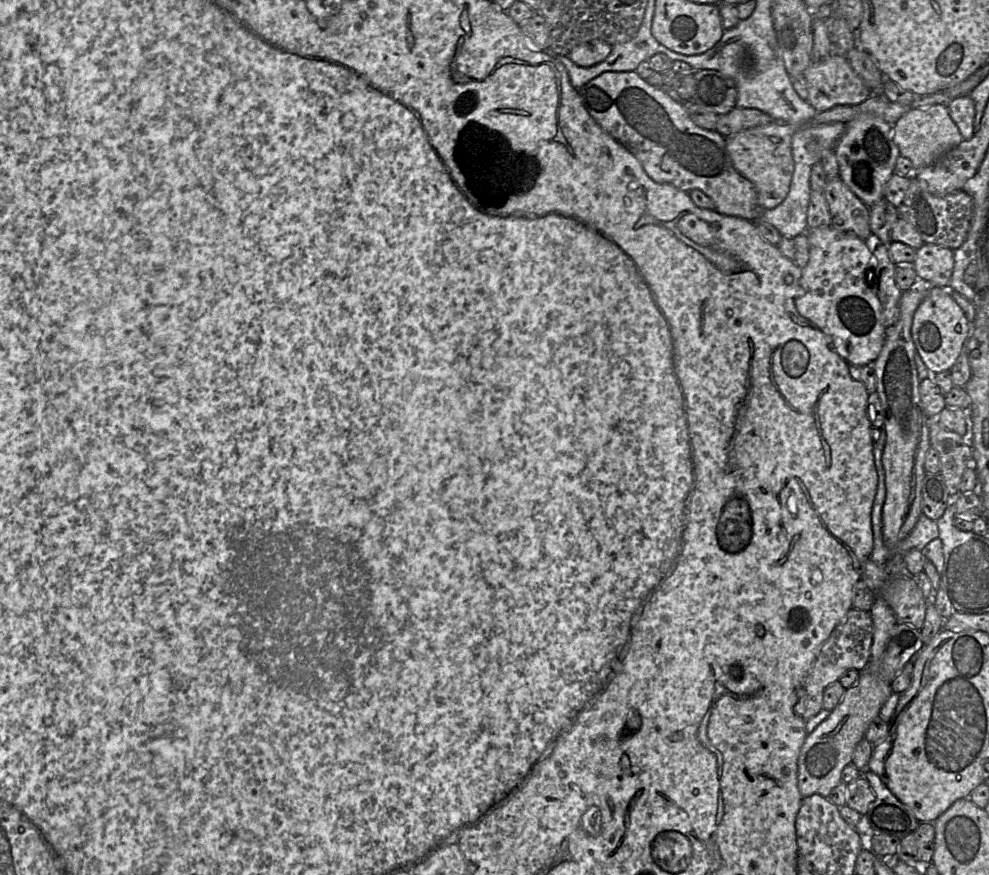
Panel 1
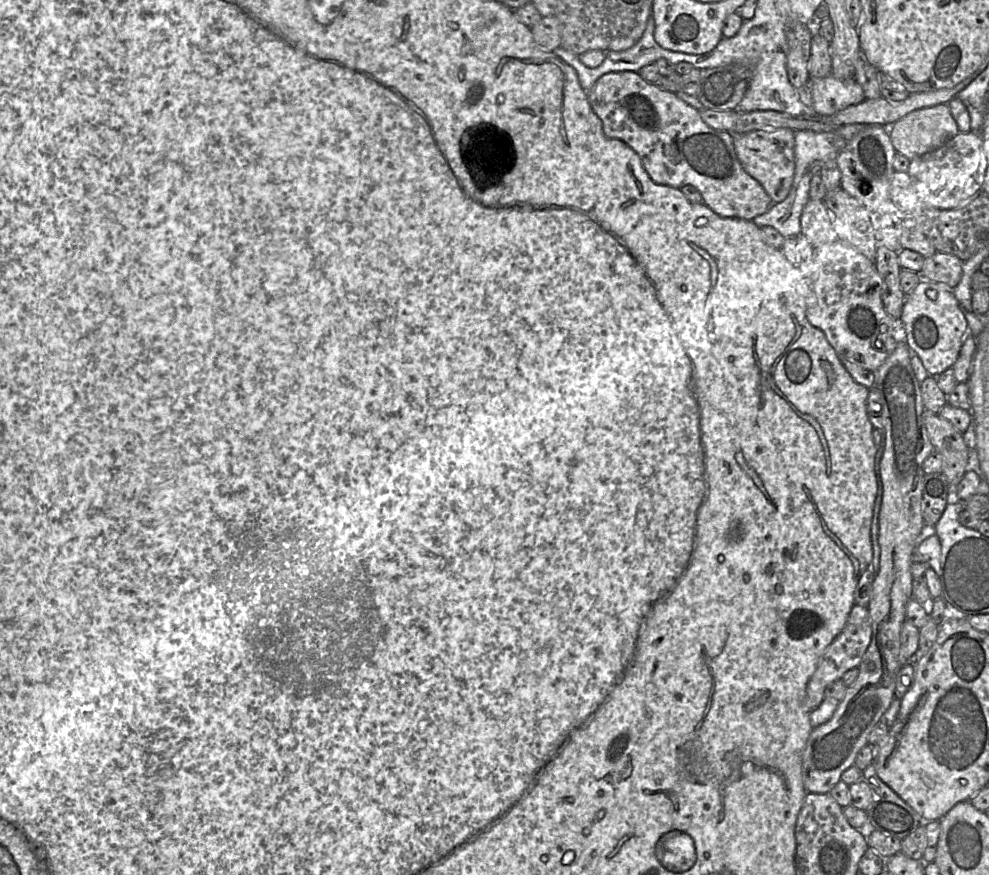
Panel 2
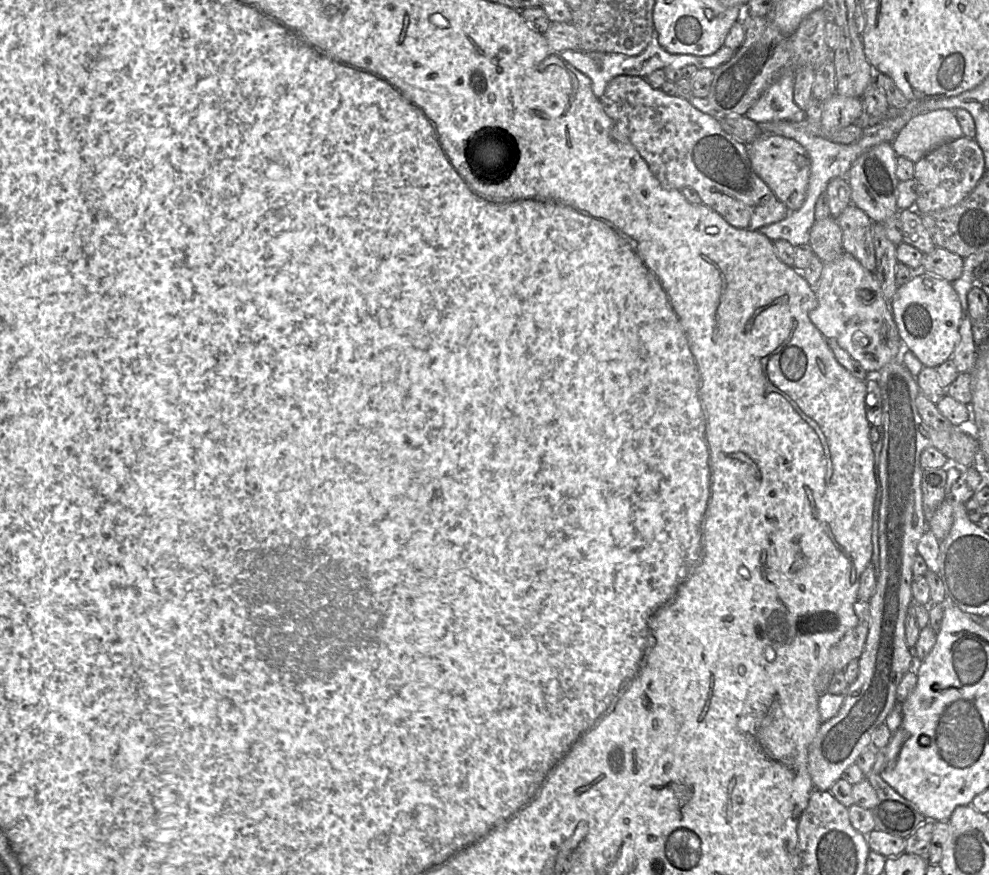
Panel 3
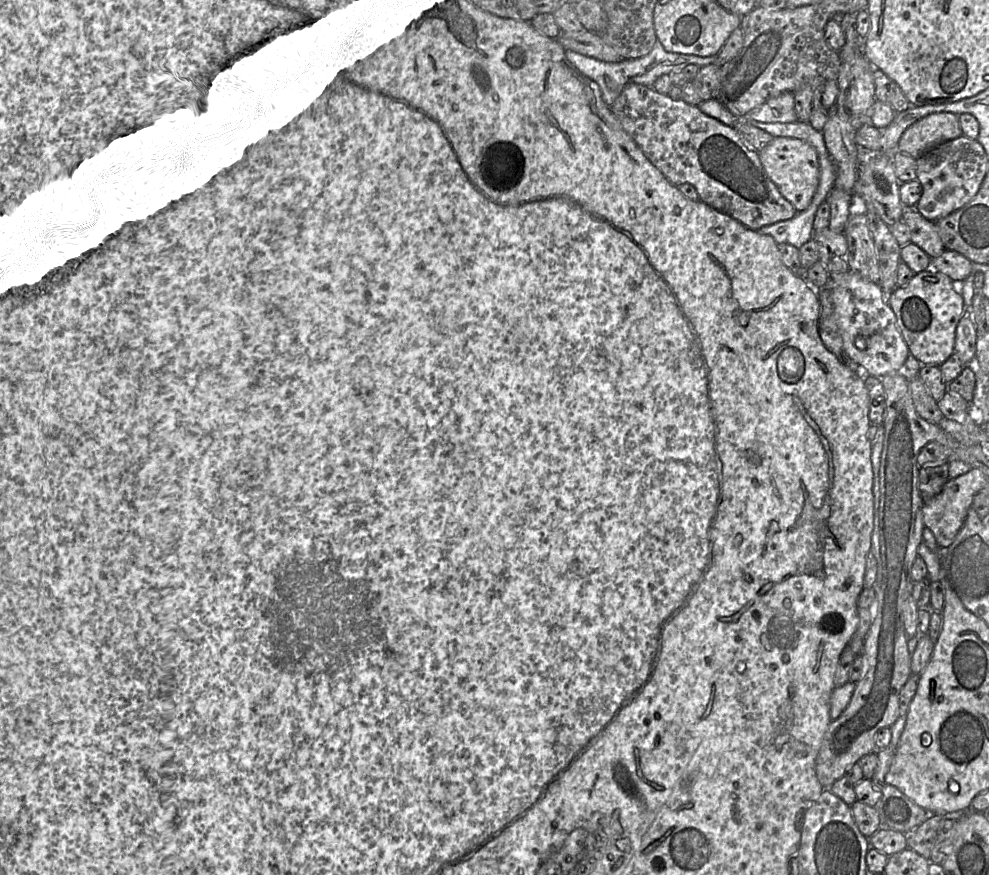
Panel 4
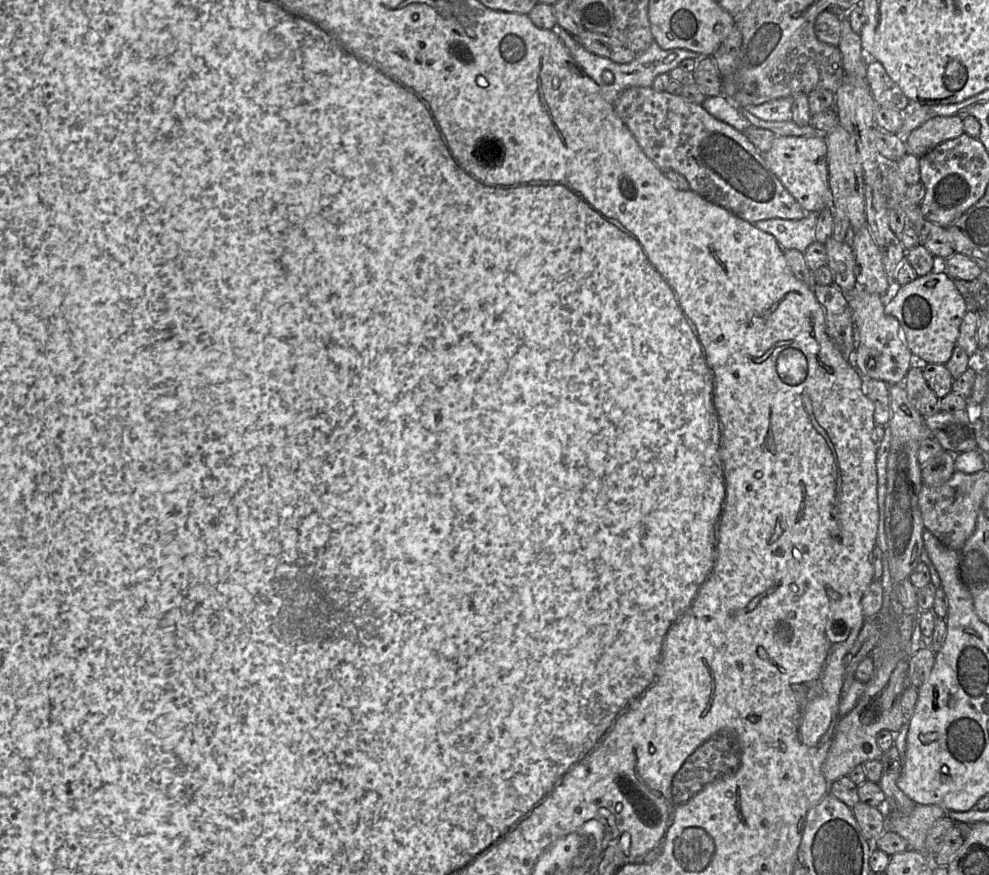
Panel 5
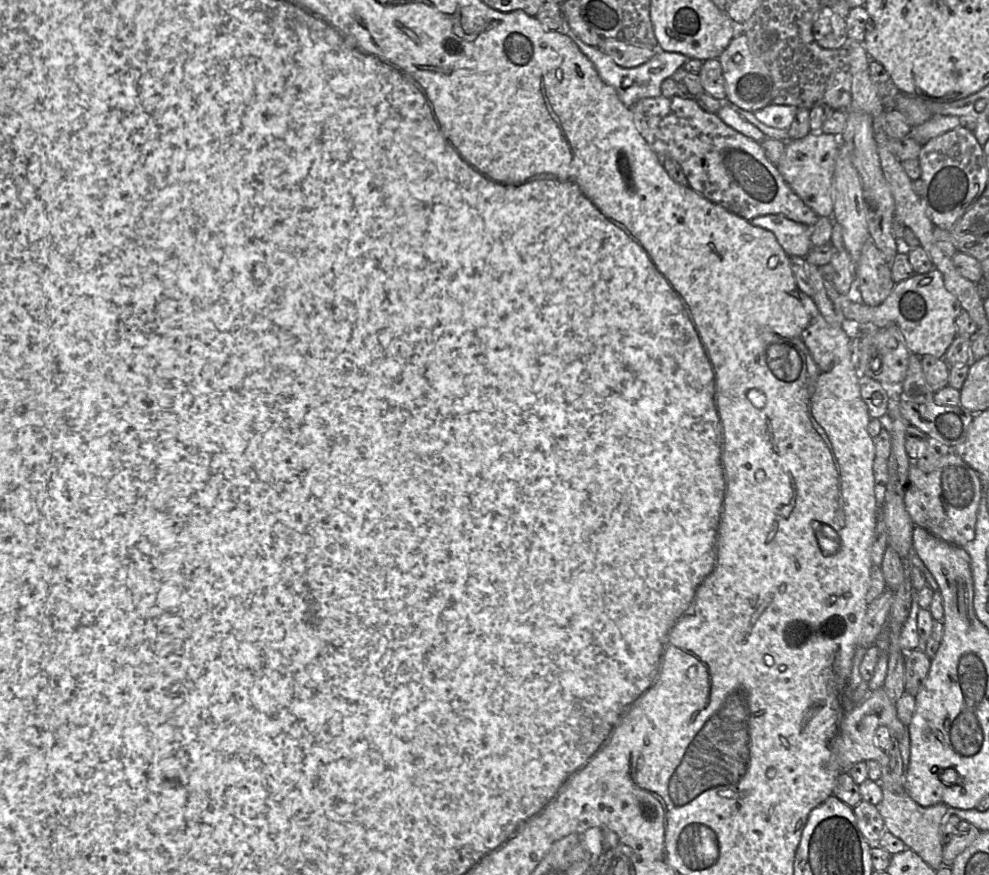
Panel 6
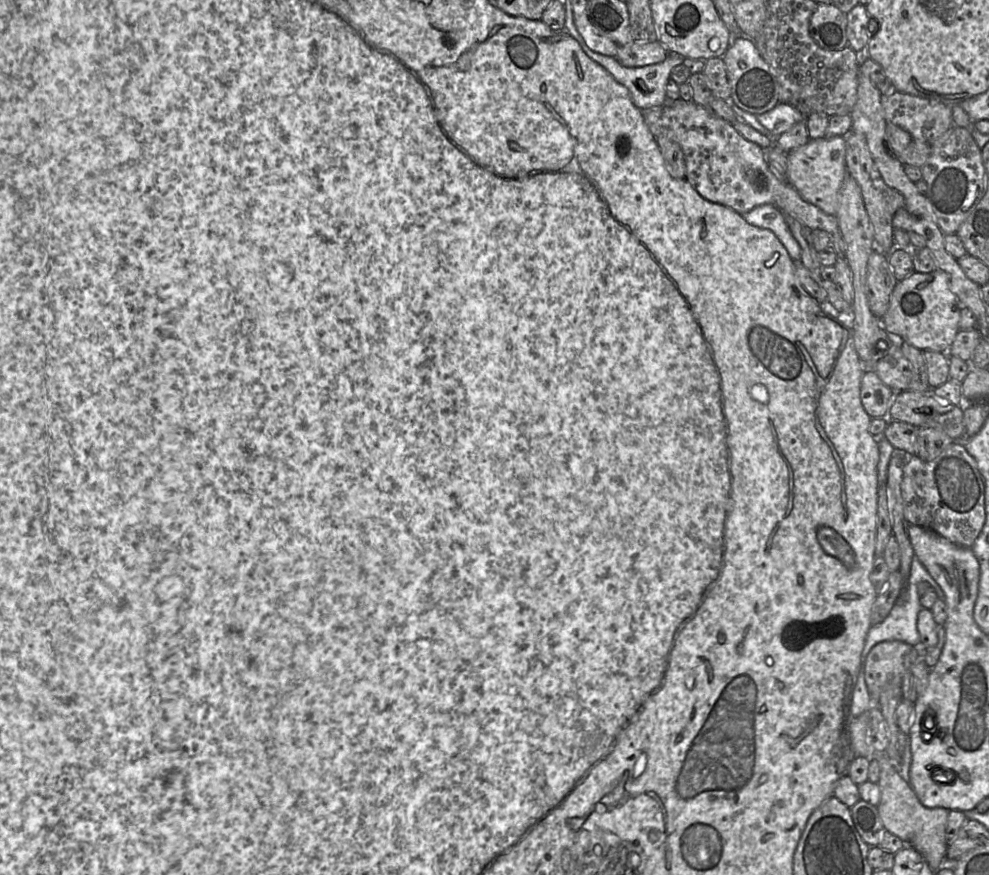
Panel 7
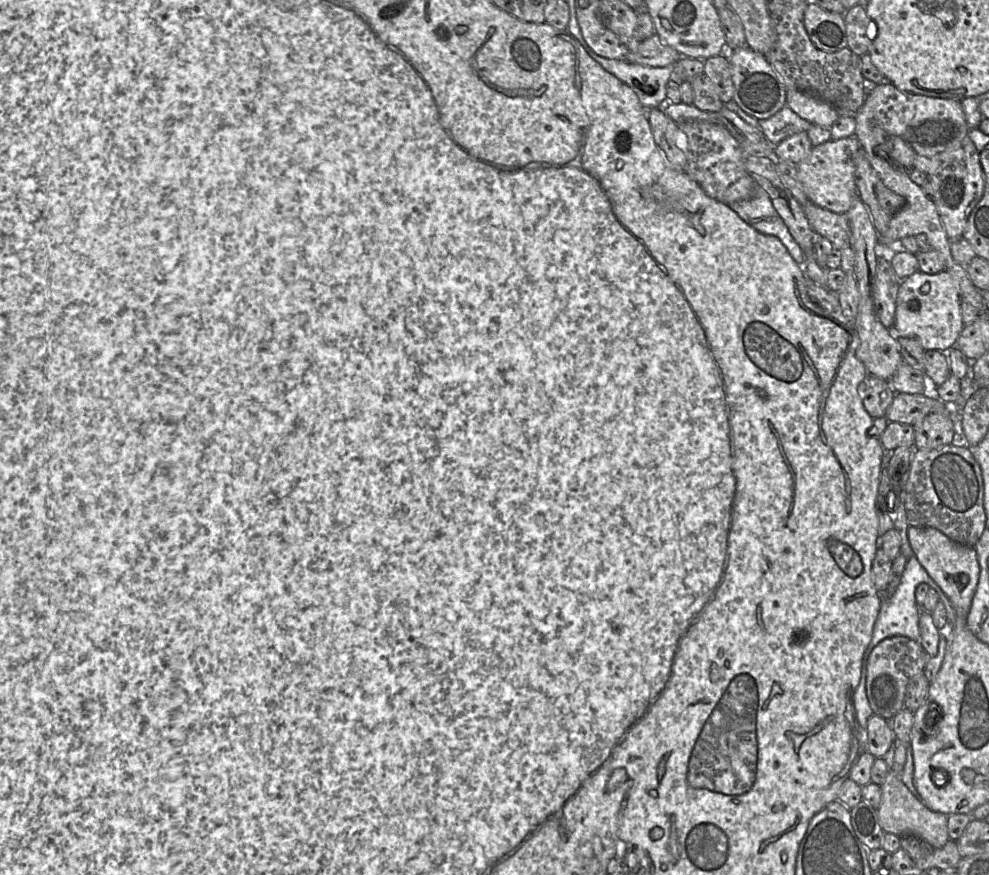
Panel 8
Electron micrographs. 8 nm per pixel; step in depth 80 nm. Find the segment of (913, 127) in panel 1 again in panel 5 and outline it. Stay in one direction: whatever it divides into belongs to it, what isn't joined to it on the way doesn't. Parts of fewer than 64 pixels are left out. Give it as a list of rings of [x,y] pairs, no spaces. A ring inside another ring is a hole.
[[[958,115],[935,116],[912,130],[903,140],[907,153],[920,156],[938,144],[957,138],[963,133],[963,121]]]

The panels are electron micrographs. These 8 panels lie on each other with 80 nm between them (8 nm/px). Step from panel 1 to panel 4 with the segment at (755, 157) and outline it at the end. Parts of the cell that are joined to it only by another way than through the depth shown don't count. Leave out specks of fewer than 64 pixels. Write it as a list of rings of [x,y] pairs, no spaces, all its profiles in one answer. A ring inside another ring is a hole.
[[[774,137],[758,153],[767,176],[777,186],[783,197],[798,212],[808,208],[817,190],[820,178],[819,159],[815,148],[798,138]]]

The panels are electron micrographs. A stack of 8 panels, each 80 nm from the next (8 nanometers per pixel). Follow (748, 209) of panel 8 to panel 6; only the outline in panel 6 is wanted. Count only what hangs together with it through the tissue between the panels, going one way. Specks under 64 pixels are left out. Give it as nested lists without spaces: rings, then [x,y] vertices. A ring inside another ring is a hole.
[[[783,214],[761,215],[754,217],[749,222],[773,232],[789,257],[806,257],[812,246],[810,241],[812,226],[795,222]]]

